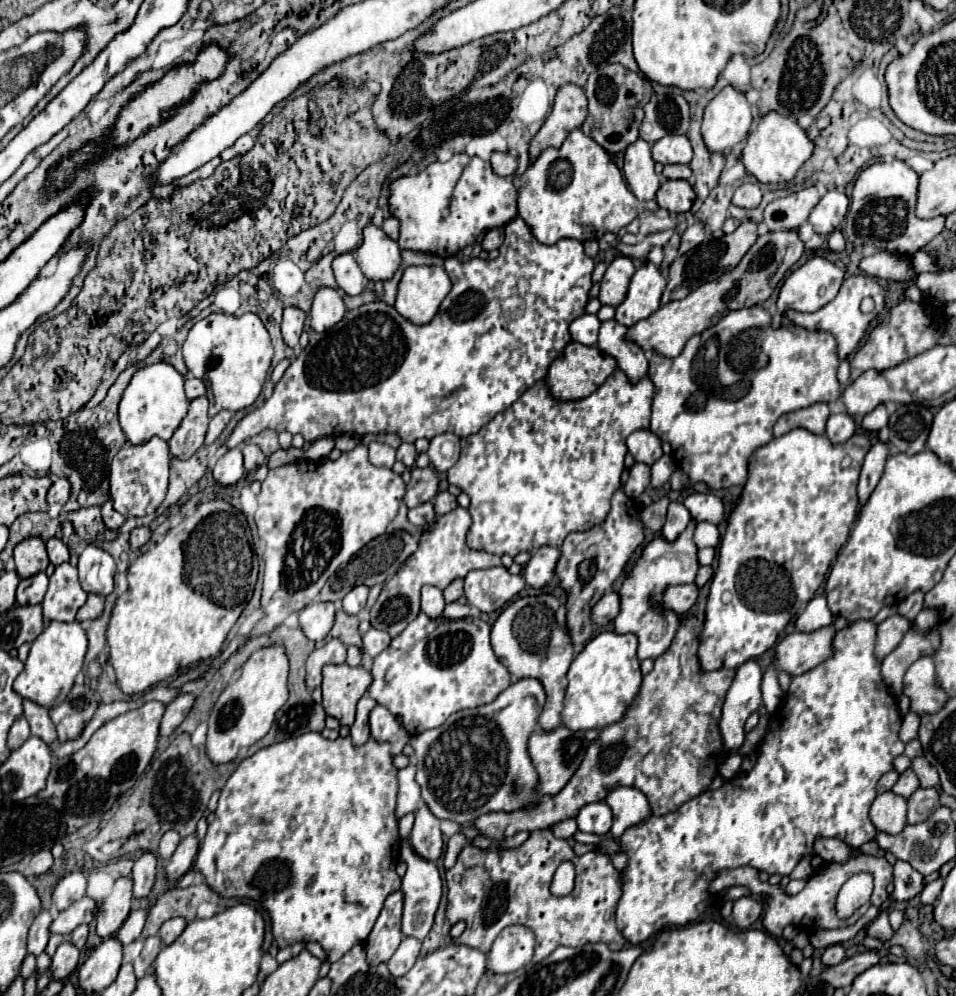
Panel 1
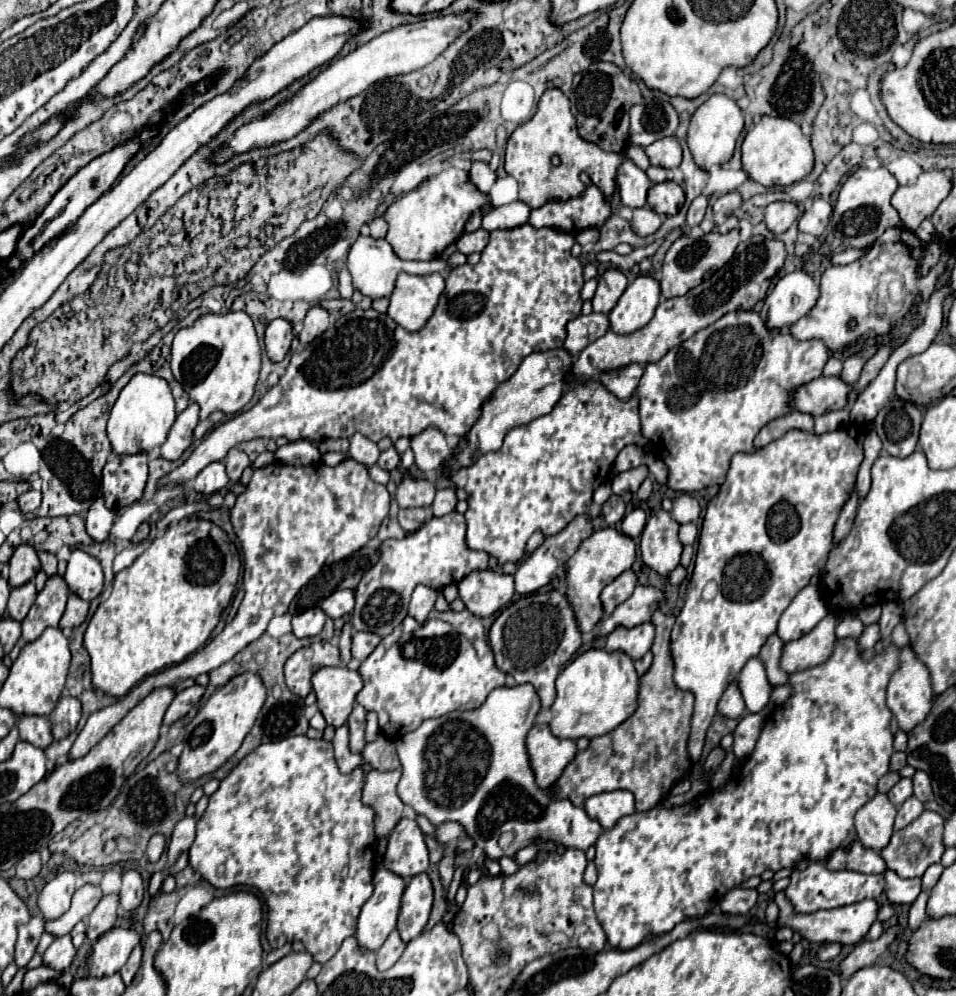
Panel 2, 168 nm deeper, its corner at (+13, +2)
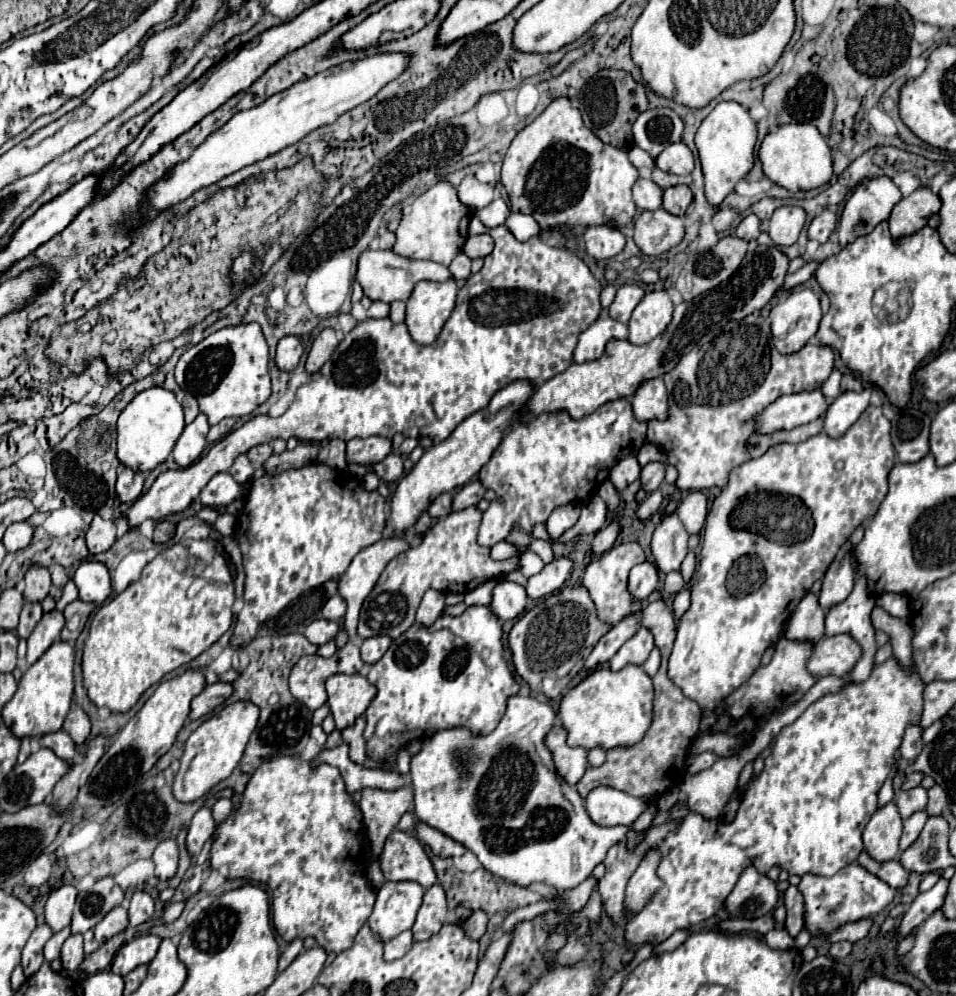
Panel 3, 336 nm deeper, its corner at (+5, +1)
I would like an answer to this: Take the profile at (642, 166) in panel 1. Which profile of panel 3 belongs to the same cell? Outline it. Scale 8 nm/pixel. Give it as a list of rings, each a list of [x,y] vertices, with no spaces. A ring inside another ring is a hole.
[[[637,179],[635,187],[633,187],[633,201],[639,209],[645,211],[657,211],[661,207],[661,197],[663,197],[663,189],[659,189],[651,179]]]

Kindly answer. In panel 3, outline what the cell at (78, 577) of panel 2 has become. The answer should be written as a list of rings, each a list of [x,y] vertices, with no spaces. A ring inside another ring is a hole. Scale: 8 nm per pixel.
[[[83,561],[73,575],[73,581],[79,589],[81,601],[91,601],[95,605],[101,605],[111,595],[109,571],[99,561]]]

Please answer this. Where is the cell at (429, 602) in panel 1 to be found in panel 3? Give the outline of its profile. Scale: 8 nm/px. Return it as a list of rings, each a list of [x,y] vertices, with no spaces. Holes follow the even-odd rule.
[[[429,589],[425,595],[423,595],[423,601],[417,609],[417,623],[429,627],[435,623],[437,617],[441,617],[445,609],[445,593],[439,593],[435,589]]]

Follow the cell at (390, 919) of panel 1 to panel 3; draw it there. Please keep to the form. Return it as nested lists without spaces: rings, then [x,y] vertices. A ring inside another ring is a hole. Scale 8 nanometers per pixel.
[[[387,881],[377,891],[377,901],[369,917],[369,927],[377,939],[389,941],[411,929],[421,907],[425,889],[415,881]]]

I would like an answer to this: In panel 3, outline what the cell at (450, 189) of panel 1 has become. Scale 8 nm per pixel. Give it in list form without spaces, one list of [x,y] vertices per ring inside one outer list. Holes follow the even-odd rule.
[[[441,181],[413,199],[411,211],[401,219],[399,229],[395,231],[397,243],[393,251],[407,259],[429,259],[441,265],[449,265],[457,257],[467,239],[469,219],[471,219],[469,207],[461,205],[457,189],[447,181]]]

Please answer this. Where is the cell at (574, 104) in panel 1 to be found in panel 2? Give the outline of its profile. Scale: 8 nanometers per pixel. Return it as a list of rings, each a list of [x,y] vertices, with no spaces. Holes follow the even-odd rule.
[[[551,88],[541,96],[535,116],[509,136],[505,154],[505,170],[519,182],[519,200],[529,208],[539,208],[551,198],[567,200],[571,196],[579,196],[585,188],[579,180],[581,172],[587,172],[593,184],[597,184],[603,194],[611,198],[619,164],[621,154],[603,152],[597,144],[579,138],[575,116],[571,114],[571,102],[563,92],[559,92],[559,88]],[[555,154],[561,158],[559,166],[551,164],[551,156]]]

